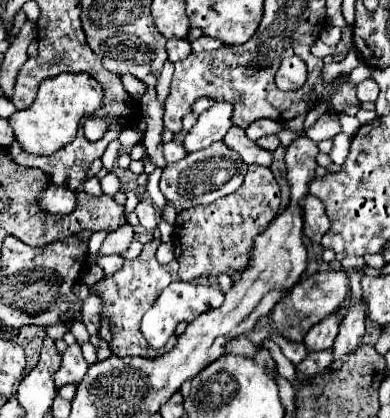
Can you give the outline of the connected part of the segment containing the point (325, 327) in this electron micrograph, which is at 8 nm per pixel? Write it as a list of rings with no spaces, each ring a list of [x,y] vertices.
[[[337,314],[321,320],[319,324],[315,324],[315,328],[311,328],[303,340],[303,344],[307,346],[307,352],[317,352],[317,350],[327,350],[333,346],[333,340],[337,336],[339,330],[339,322],[341,318]]]

